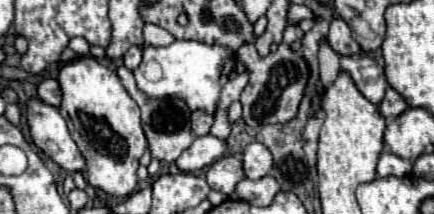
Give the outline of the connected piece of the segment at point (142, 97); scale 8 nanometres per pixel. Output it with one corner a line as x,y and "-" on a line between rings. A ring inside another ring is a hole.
120,66
116,74
122,80
122,86
130,94
130,98
138,104
138,108
142,112
142,130
146,134
148,150
150,150
152,158
156,158
160,162
174,162
182,154
182,150
186,150
194,140
192,130
190,130
190,114
192,114
190,108
186,106
184,100
178,100
178,98
160,98
160,100
148,98
146,94
142,94
136,88
134,74
126,66

